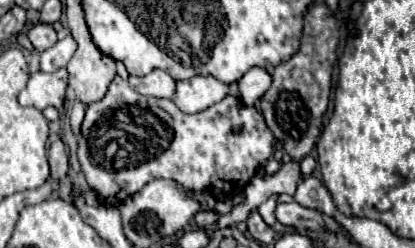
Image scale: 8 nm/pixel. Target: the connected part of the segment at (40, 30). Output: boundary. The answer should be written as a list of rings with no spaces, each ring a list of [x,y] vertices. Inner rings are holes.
[[[38,23],[34,25],[30,31],[28,31],[28,37],[34,45],[36,51],[44,51],[48,49],[50,45],[56,43],[56,31],[52,29],[52,25],[46,25],[46,23]]]

